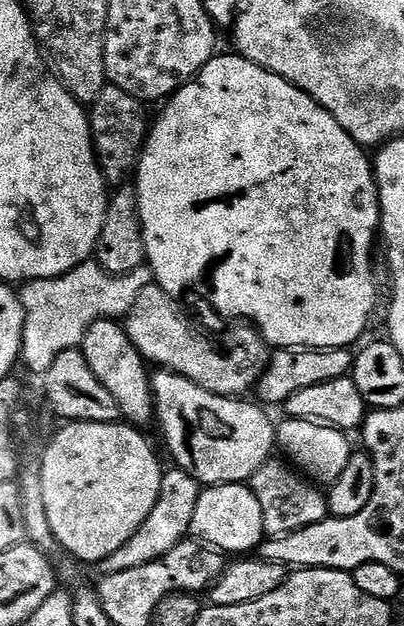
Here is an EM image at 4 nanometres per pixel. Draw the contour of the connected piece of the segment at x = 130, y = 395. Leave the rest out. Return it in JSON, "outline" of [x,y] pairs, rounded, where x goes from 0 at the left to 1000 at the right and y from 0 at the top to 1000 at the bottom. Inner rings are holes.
{"outline":[[[243,511],[208,530],[200,550],[210,573],[240,599],[250,618],[280,631],[302,671],[337,682],[354,682],[364,671],[379,666],[379,636],[366,578],[339,561],[339,554],[319,542],[312,524],[292,511]]]}

